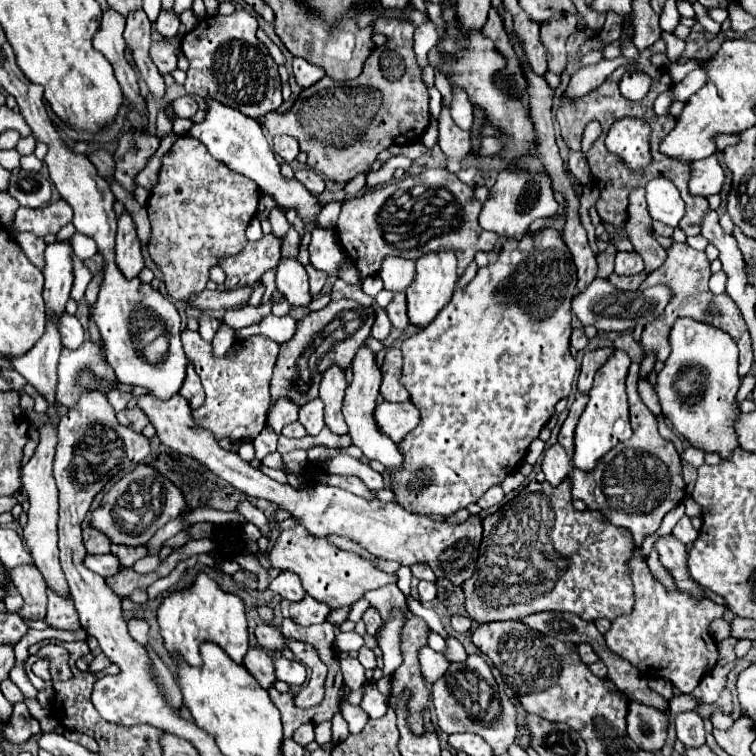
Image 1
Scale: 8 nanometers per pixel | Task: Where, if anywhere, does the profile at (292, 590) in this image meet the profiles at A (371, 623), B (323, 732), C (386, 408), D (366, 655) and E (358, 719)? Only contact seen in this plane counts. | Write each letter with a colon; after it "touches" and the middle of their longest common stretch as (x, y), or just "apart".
A: apart
B: apart
C: apart
D: apart
E: apart

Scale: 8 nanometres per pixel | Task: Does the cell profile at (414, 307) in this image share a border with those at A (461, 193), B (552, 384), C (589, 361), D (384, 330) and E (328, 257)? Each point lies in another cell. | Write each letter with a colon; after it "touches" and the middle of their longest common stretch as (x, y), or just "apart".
A: touches (443, 251)
B: touches (442, 308)
C: apart
D: apart
E: apart

